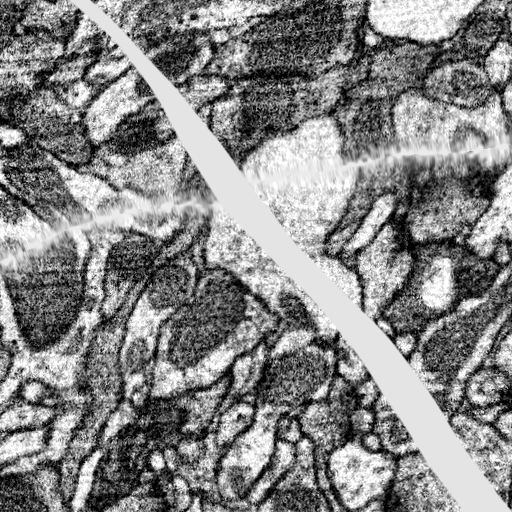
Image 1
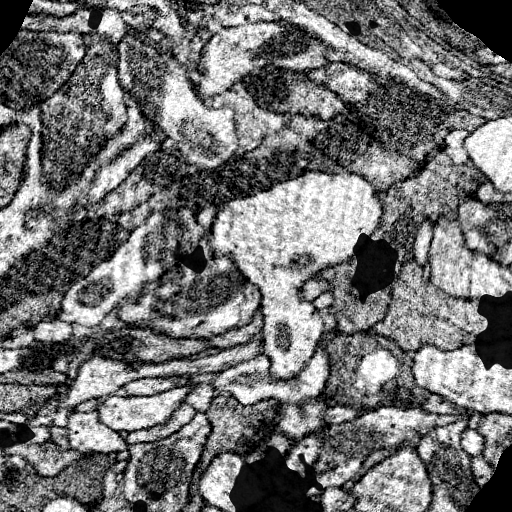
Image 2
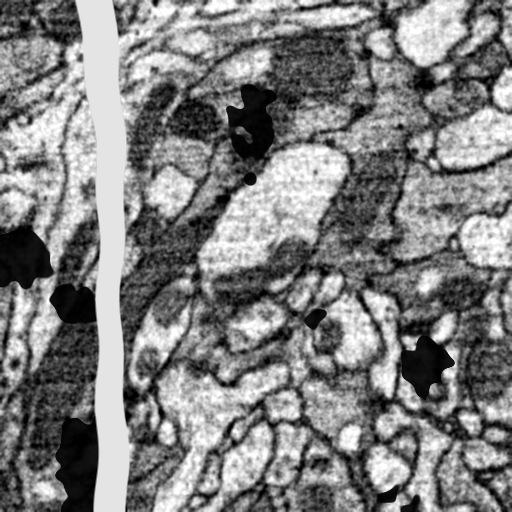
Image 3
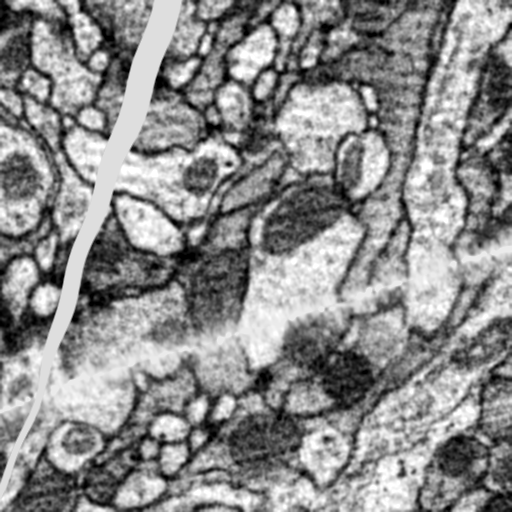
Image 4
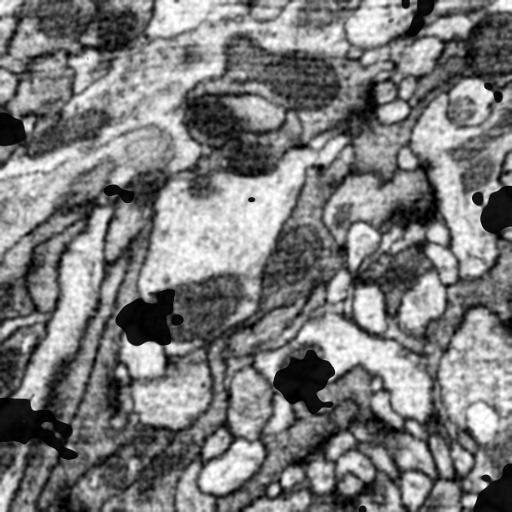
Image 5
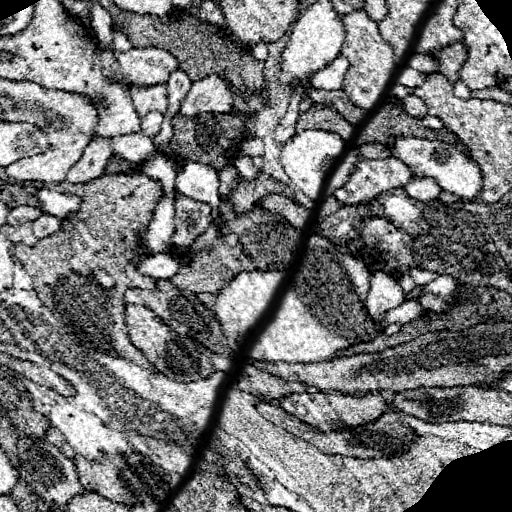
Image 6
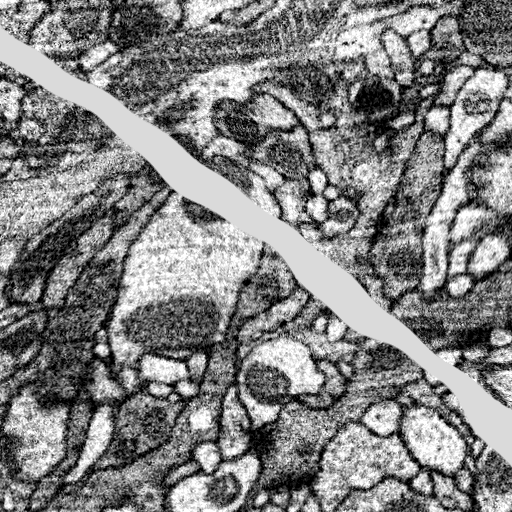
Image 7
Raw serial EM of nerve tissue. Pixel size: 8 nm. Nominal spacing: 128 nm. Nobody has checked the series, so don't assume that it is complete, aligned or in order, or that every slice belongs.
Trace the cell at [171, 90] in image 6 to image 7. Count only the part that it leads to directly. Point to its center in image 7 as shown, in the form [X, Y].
[458, 287]

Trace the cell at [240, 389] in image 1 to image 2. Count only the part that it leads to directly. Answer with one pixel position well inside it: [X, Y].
[237, 337]

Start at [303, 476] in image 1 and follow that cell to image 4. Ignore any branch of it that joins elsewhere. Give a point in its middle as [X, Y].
[139, 14]

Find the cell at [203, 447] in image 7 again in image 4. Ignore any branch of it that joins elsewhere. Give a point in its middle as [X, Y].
[264, 82]

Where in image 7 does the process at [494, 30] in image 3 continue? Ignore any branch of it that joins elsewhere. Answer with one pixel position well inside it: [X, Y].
[420, 42]

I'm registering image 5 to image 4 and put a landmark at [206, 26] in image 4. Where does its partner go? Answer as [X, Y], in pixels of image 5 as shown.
[280, 497]

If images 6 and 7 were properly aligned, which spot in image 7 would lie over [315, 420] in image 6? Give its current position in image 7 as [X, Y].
[69, 242]

